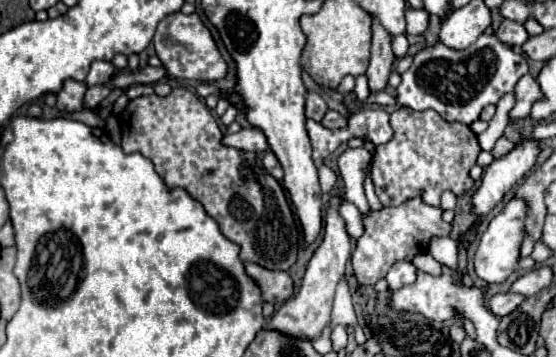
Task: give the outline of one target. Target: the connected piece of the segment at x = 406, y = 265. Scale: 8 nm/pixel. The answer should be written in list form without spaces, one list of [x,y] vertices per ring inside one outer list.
[[[395,262],[391,266],[391,270],[387,272],[385,280],[387,280],[391,290],[397,290],[401,286],[413,284],[415,282],[415,272],[417,272],[417,268],[411,262]]]

